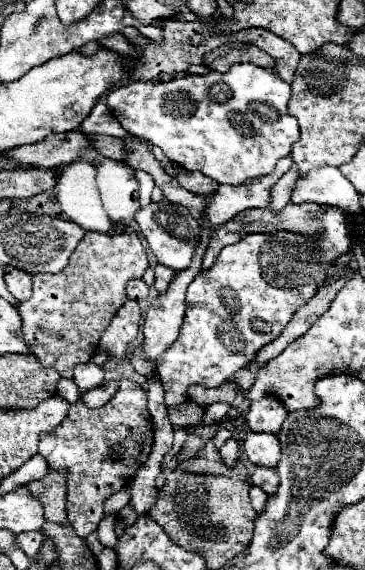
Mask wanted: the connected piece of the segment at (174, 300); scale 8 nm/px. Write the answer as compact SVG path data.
M202 226L202 240L200 240L200 246L198 246L196 258L192 260L190 270L182 270L180 274L176 274L176 278L172 280L168 292L166 292L164 296L158 296L158 298L150 304L150 308L148 308L148 312L146 312L144 326L142 326L142 334L144 334L144 354L146 354L146 358L154 364L154 376L152 376L152 378L156 378L156 380L160 380L160 376L158 376L158 360L160 360L160 356L162 356L164 350L168 350L168 348L172 346L172 342L176 342L176 338L178 338L178 332L180 332L180 326L182 326L182 318L184 318L184 310L186 310L186 300L184 300L184 298L186 298L186 288L188 288L188 284L196 278L196 274L200 272L200 262L202 262L202 256L204 256L204 250L206 250L208 240L210 240L210 236L208 236L208 232L206 232L204 226Z

